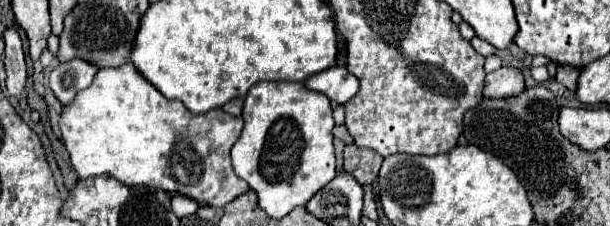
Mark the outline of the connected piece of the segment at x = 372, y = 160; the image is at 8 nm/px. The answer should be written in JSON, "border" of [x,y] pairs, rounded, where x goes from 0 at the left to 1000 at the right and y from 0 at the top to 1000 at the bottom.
{"border":[[[587,646],[564,655],[564,752],[574,761],[590,814],[603,814],[620,779],[628,695],[610,664],[593,664]]]}

